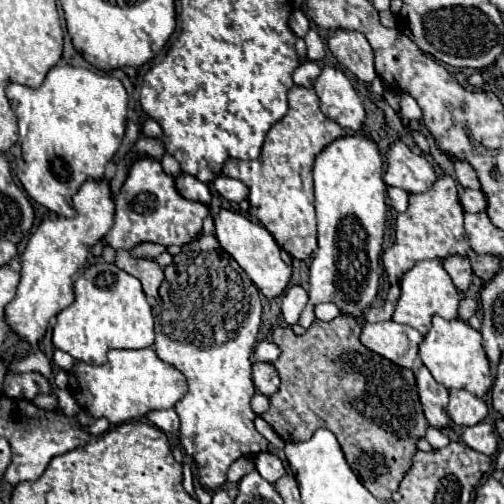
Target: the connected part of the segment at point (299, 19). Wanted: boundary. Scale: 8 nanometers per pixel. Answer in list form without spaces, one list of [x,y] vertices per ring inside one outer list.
[[[294,11],[290,15],[290,27],[298,37],[304,37],[308,33],[308,25],[310,25],[310,21],[302,11]]]

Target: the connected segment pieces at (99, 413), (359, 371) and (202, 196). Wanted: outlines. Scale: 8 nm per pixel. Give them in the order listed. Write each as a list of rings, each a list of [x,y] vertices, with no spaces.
[[[152,347],[146,349],[114,349],[108,351],[104,365],[90,365],[76,361],[68,371],[68,391],[76,403],[94,419],[106,417],[110,425],[120,425],[140,419],[154,409],[170,409],[188,391],[186,377],[158,359]]]
[[[340,315],[332,321],[314,319],[310,329],[302,335],[294,335],[290,329],[274,327],[272,341],[282,349],[282,355],[274,361],[274,367],[282,379],[280,395],[284,397],[270,397],[270,409],[262,417],[284,441],[288,441],[288,437],[290,441],[306,441],[318,427],[334,431],[346,461],[354,467],[364,487],[374,497],[388,501],[408,471],[416,451],[416,441],[424,437],[428,421],[420,407],[414,373],[366,349],[358,339],[360,331],[360,323],[350,315]]]
[[[182,173],[178,179],[176,179],[176,189],[186,197],[186,199],[192,199],[192,201],[202,201],[202,203],[210,203],[212,201],[212,193],[210,193],[210,187],[198,179],[194,179],[194,175],[186,175]]]

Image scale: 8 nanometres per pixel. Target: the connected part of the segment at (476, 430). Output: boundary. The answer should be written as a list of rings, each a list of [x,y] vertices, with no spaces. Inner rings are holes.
[[[486,421],[466,427],[462,433],[462,439],[468,447],[472,447],[474,451],[480,451],[484,455],[492,455],[498,447],[498,437],[494,433],[494,427]]]

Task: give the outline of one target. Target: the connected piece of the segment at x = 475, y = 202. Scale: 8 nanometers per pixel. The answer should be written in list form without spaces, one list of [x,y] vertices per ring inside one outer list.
[[[462,189],[462,205],[468,213],[478,213],[486,209],[486,195],[474,189]]]

